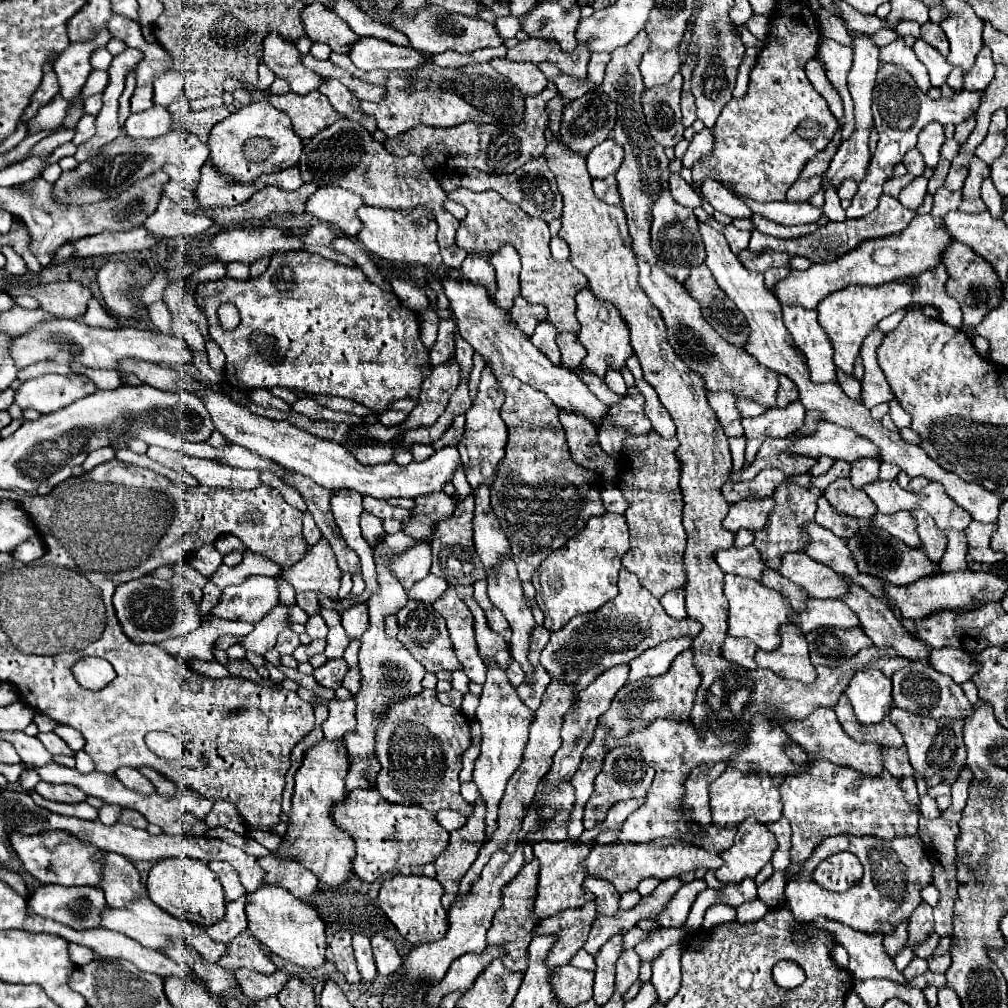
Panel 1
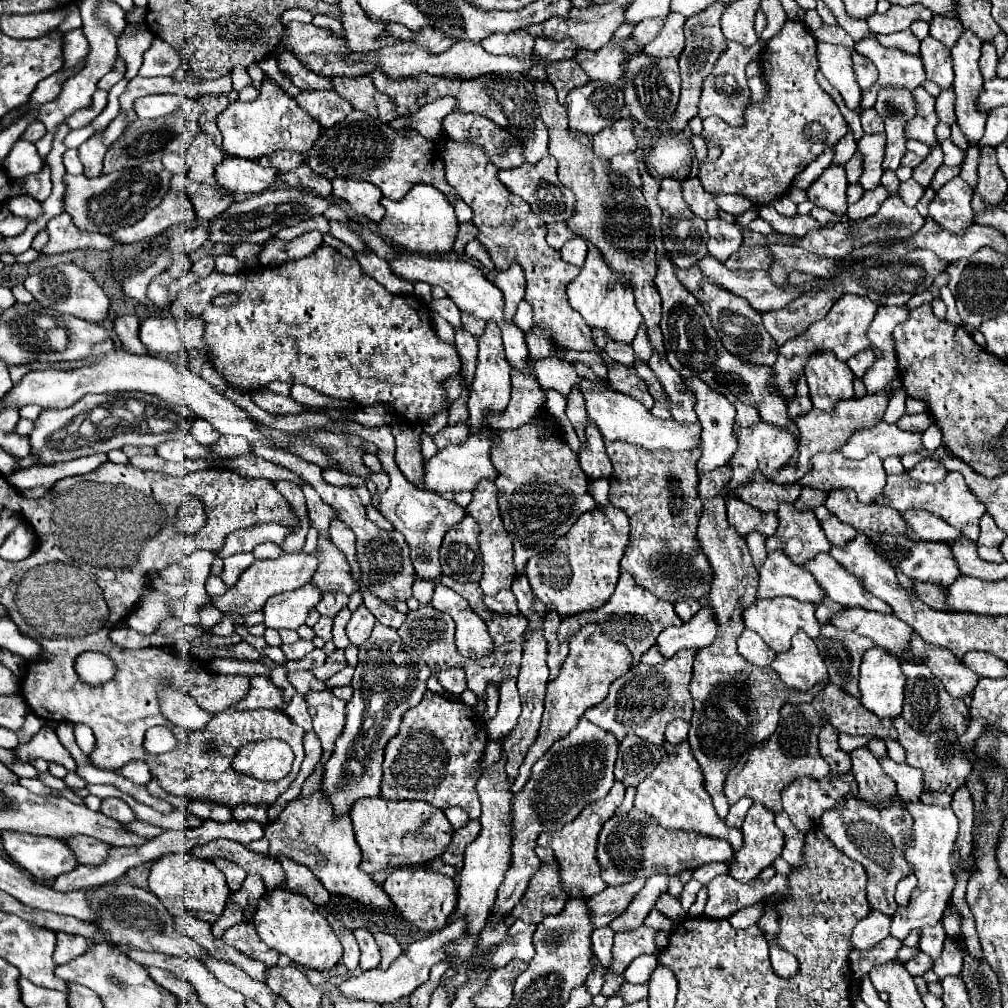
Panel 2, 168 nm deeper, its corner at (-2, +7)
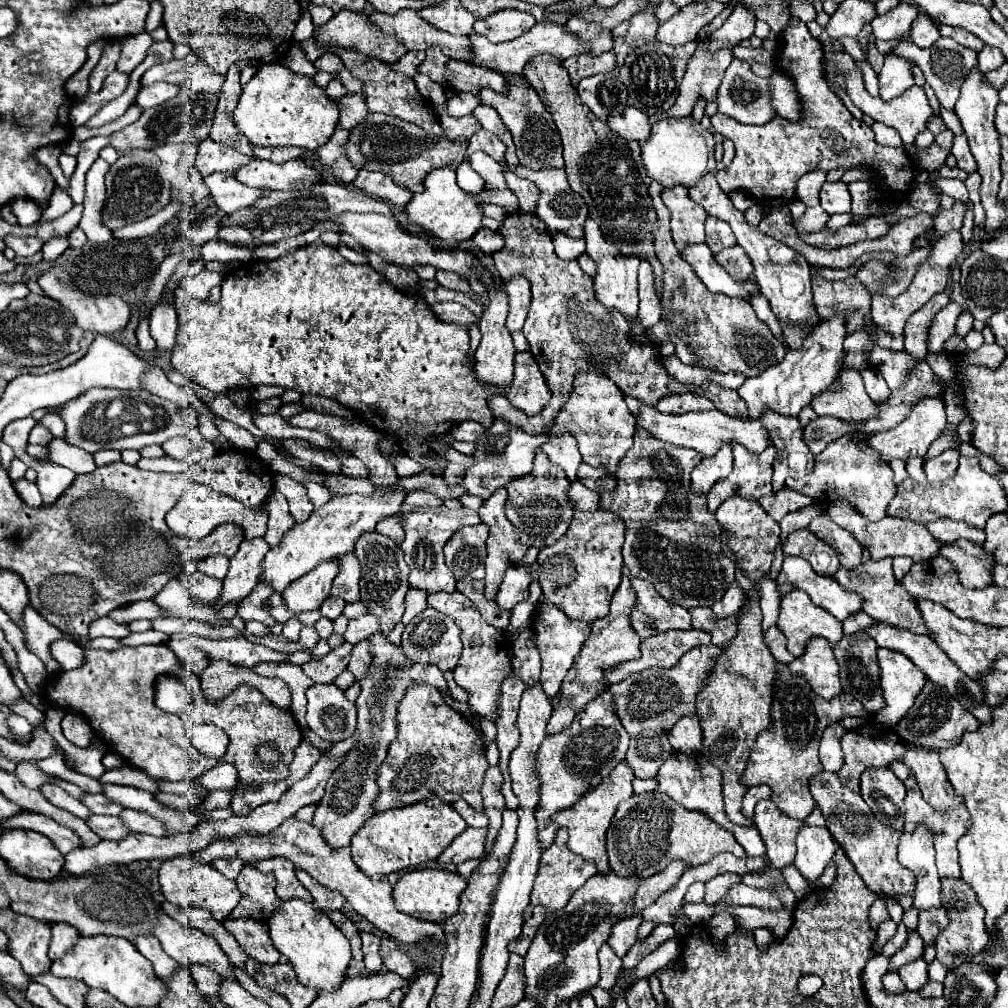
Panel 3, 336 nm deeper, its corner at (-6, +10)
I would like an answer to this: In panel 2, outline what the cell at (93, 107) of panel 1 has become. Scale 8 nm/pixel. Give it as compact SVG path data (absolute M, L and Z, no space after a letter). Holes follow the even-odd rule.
M121 66L121 68L115 68L115 70L111 70L109 74L105 74L101 80L99 80L99 88L103 88L103 90L111 90L111 86L115 86L121 78L125 78L125 66Z

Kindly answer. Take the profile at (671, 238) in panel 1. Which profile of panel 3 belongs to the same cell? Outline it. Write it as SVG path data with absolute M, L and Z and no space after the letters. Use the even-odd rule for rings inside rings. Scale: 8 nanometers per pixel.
M675 185L661 193L665 207L671 213L671 233L679 251L685 251L691 243L705 243L705 219L707 213L701 205L693 203L687 189Z

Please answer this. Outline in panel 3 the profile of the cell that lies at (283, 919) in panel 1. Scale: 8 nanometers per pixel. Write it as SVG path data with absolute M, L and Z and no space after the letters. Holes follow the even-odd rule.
M285 899L267 921L275 949L289 959L297 979L313 989L337 989L351 961L349 939L323 913L313 909L313 903L303 899Z

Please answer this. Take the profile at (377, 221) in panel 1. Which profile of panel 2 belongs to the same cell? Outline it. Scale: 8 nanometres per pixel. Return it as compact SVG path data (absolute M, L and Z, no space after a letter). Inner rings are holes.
M417 184L409 194L401 200L389 200L383 198L381 204L387 210L387 218L377 224L383 238L389 238L389 220L393 220L393 244L399 246L399 250L415 252L415 254L445 254L453 250L455 236L459 232L459 220L455 216L455 210L447 196L439 192L433 186Z

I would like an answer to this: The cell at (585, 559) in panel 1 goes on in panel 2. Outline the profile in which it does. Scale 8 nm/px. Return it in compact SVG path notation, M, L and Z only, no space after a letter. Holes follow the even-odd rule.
M597 506L569 528L547 552L535 554L527 566L525 576L535 596L561 616L573 616L601 608L613 594L619 580L619 562L629 544L627 514L615 506Z

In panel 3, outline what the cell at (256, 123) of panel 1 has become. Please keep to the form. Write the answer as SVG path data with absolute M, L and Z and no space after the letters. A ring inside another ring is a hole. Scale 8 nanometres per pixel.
M281 63L261 65L255 77L243 87L239 105L233 111L235 127L255 147L295 145L309 151L325 145L333 135L339 119L339 109L325 97L325 91L317 87L311 77L293 73Z

